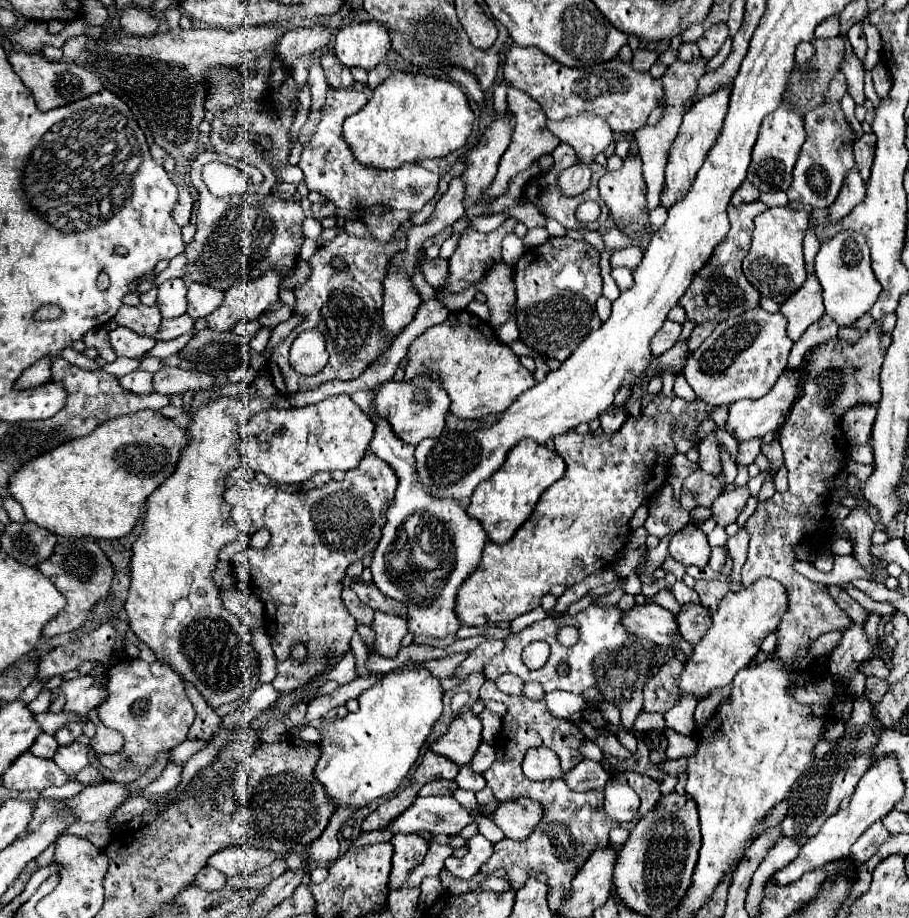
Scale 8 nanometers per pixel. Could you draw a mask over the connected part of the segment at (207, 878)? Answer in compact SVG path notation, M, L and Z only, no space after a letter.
M207 865L207 867L203 867L203 869L197 873L197 877L195 877L193 883L199 885L201 889L207 889L207 891L219 891L219 889L223 889L223 885L225 885L225 875Z

